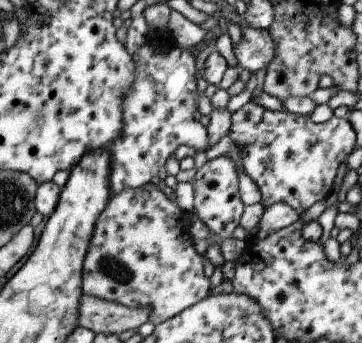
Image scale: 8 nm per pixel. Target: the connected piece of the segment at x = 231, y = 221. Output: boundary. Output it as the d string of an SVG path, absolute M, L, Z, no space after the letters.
M219 156L206 161L197 169L190 183L193 187L193 208L191 213L221 239L231 238L233 230L239 226L244 205L239 198L238 178L235 163L228 156Z

